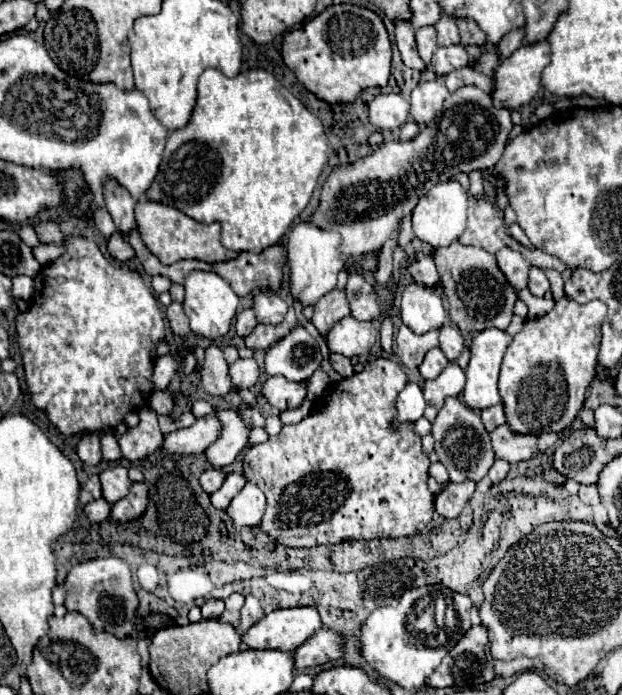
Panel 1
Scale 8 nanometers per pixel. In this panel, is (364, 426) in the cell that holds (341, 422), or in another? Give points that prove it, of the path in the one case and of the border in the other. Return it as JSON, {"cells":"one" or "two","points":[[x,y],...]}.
{"cells":"one","points":[[344,435],[364,427]]}

